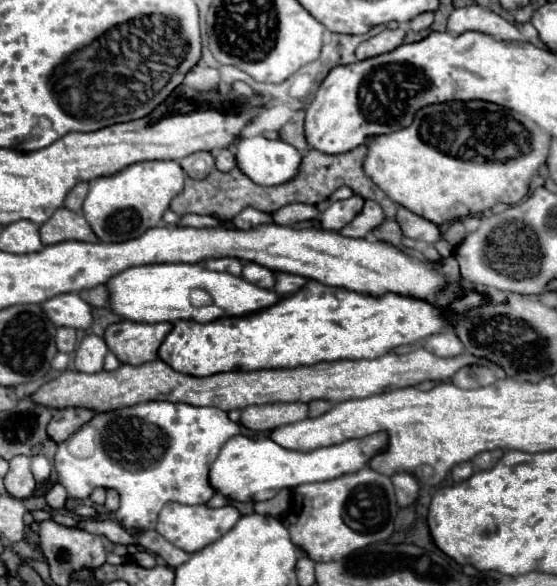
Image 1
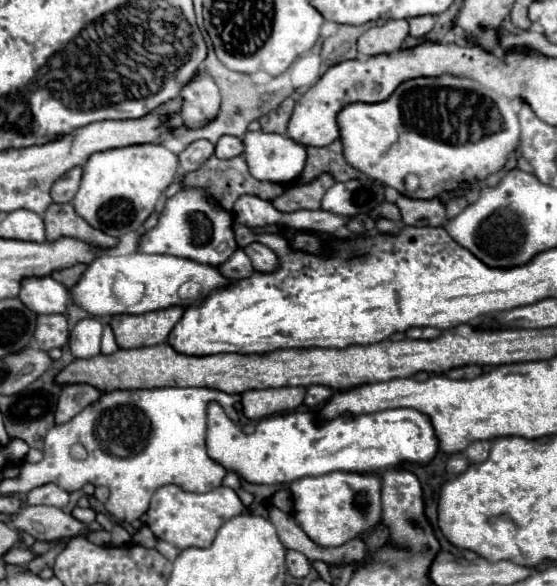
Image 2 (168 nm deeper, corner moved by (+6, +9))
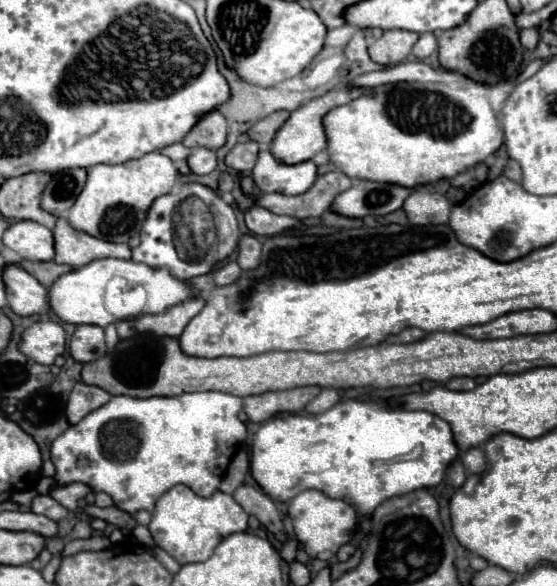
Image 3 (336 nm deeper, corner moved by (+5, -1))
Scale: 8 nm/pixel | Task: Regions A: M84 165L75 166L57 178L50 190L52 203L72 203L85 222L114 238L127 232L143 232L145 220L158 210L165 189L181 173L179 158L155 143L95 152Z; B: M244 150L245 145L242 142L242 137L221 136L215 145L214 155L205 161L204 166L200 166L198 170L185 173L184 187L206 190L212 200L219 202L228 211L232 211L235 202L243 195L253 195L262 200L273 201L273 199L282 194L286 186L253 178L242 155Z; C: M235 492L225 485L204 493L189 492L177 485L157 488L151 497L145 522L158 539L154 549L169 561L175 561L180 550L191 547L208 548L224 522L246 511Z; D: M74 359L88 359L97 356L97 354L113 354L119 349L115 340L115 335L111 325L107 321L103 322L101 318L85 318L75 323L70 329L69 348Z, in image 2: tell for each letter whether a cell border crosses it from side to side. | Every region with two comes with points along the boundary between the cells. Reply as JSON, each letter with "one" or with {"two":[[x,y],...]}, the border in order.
{"A":{"two":[[82,167],[81,179],[72,197],[72,202]]},"B":{"two":[[214,155],[219,158],[241,155]]},"C":{"two":[[158,540],[166,540],[180,549]]},"D":{"two":[[103,322],[99,342],[100,352]]}}

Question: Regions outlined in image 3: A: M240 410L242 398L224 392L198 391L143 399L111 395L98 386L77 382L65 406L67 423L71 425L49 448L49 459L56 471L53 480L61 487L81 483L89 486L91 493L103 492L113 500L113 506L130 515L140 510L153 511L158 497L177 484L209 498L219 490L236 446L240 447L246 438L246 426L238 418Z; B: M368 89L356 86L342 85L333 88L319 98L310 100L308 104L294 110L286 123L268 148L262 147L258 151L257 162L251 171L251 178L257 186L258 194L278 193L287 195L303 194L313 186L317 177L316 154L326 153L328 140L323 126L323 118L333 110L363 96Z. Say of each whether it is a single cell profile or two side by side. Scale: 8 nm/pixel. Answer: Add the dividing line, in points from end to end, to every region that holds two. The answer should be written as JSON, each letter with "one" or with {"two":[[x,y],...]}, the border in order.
{"A":{"two":[[111,395],[108,401],[71,425]]},"B":{"two":[[268,147],[278,159],[285,163],[298,163],[306,159],[315,160]]}}

